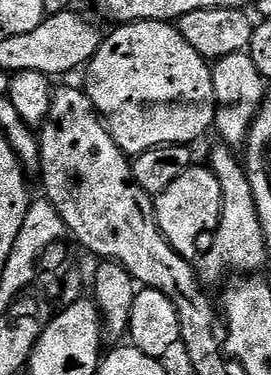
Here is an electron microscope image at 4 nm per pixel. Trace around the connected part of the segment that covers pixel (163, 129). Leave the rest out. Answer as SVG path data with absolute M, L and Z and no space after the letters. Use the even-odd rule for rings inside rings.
M135 22L134 24L122 24L112 29L113 33L106 35L101 41L99 50L93 55L84 73L85 84L83 91L91 98L93 108L101 117L104 125L108 128L113 141L121 148L122 152L130 157L138 156L141 152L151 150L160 144L188 144L192 145L205 131L214 127L217 119L217 99L215 98L215 86L213 85L213 69L210 61L204 60L199 53L187 43L187 38L172 23L163 22Z

